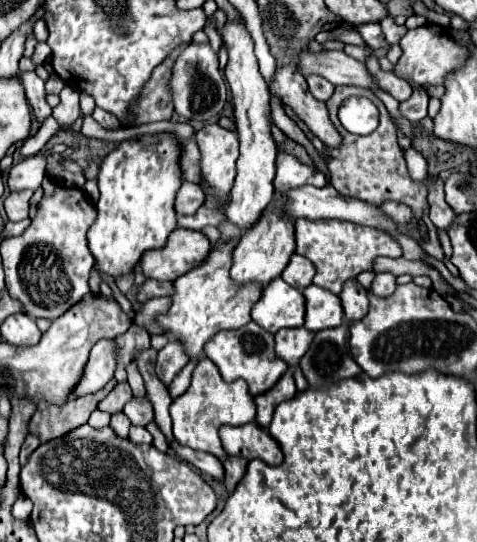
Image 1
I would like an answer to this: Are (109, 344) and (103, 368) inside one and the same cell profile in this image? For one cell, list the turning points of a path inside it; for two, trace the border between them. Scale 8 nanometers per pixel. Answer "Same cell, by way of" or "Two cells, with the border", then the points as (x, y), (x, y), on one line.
Same cell, by way of (102, 367)

